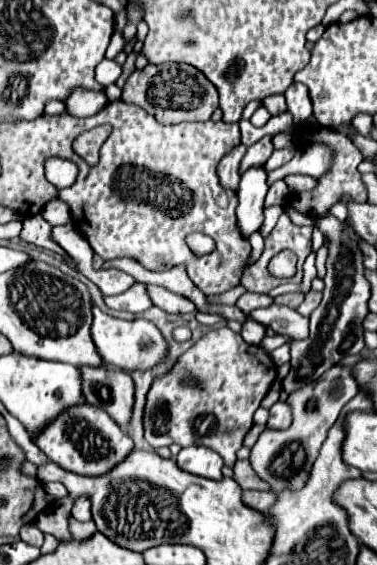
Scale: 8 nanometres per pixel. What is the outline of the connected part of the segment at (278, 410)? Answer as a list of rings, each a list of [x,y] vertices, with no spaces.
[[[278,401],[270,407],[270,419],[268,419],[268,425],[270,429],[284,429],[292,423],[292,413],[290,413],[290,407],[284,403],[284,401]]]

